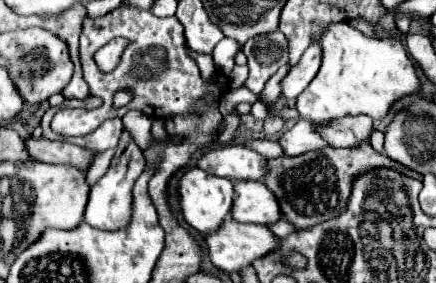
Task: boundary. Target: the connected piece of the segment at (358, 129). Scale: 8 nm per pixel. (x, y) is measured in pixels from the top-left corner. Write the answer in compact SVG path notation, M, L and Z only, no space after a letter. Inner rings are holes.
M339 117L339 121L331 121L331 125L315 125L315 131L331 147L355 147L363 139L369 139L371 117Z

